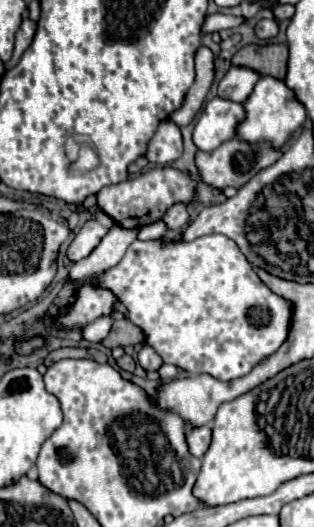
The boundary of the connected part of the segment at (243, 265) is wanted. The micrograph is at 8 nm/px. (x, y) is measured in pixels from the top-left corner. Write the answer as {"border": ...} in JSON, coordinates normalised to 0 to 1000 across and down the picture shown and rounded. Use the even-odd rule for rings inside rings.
{"border":[[[713,444],[637,448],[611,459],[586,459],[580,452],[427,455],[395,490],[363,509],[287,531],[287,539],[350,550],[408,584],[408,603],[452,626],[459,653],[490,660],[529,691],[554,691],[599,710],[669,710],[694,721],[771,717],[822,687],[866,676],[911,649],[930,622],[936,577],[873,558],[815,524],[752,459]],[[803,584],[828,584],[854,600],[854,615],[803,611]]]}

